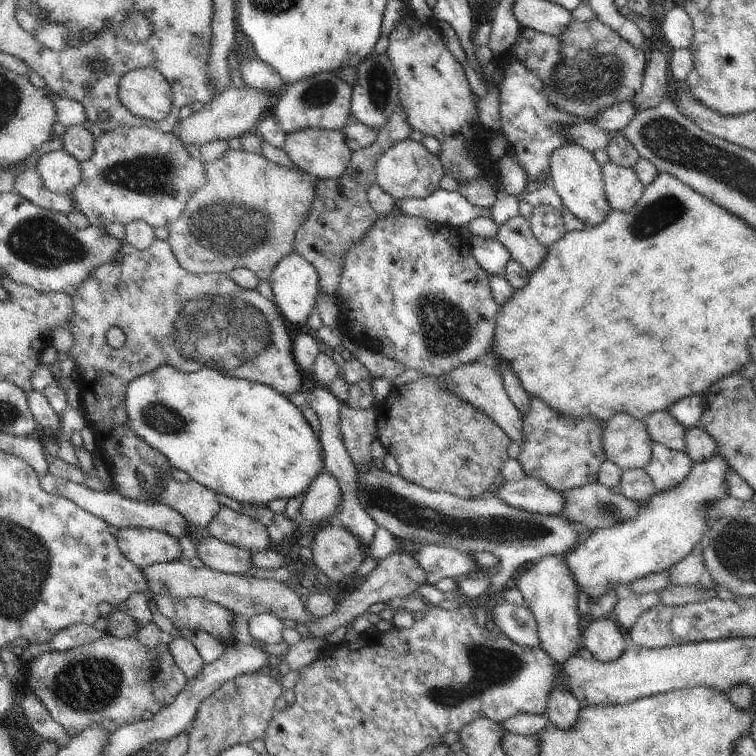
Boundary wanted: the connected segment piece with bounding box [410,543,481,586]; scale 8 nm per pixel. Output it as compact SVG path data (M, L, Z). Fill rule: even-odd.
M417 543L410 551L412 558L422 566L426 574L426 584L436 585L444 578L458 578L470 572L481 570L476 566L476 560L468 552L454 550L450 546L439 546L429 543Z

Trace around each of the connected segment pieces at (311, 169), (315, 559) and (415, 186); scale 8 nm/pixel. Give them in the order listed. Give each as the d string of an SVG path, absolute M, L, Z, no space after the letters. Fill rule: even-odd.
M304 128L298 132L290 132L284 141L283 152L296 166L319 180L332 180L344 174L350 164L352 150L346 146L346 136L342 130L312 130Z
M330 524L326 528L321 529L314 537L312 546L305 553L310 557L310 562L316 571L321 571L328 577L330 581L340 582L348 576L357 573L358 567L366 559L364 556L364 548L360 546L360 542L356 540L356 536L352 532L348 532L344 526L340 524Z
M412 138L392 144L376 163L375 170L378 186L393 196L396 201L412 198L424 200L440 188L440 180L444 178L445 174L440 157L431 154L422 141L415 142Z

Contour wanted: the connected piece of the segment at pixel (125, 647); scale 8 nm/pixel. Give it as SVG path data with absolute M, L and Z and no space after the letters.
M107 632L106 636L86 646L69 651L46 651L33 658L25 667L26 686L39 696L51 717L64 727L71 739L85 731L92 723L100 723L113 733L124 725L142 720L142 715L148 710L155 715L159 710L171 705L180 691L184 690L188 680L174 662L168 644L170 639L167 634L163 634L158 646L149 649L136 637L122 640Z

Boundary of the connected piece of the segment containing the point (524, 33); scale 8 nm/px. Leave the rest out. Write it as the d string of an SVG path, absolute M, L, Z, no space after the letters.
M572 19L566 31L556 36L521 29L510 55L524 62L524 66L544 82L546 94L558 110L584 120L598 118L614 104L632 103L641 90L647 66L640 47L626 42L597 19L588 22Z

